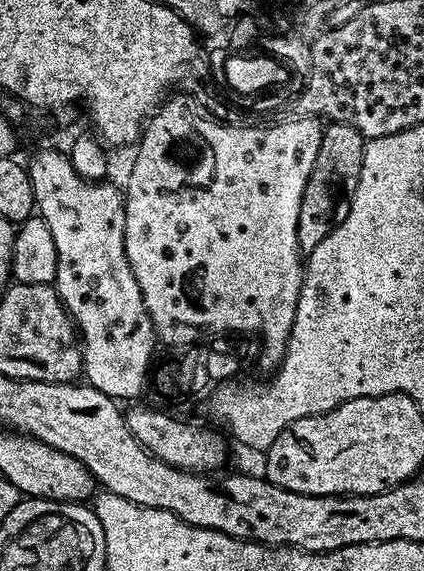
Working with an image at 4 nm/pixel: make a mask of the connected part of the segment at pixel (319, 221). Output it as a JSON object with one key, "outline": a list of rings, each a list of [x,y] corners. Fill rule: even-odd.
{"outline":[[[337,123],[330,124],[322,135],[321,147],[314,159],[313,171],[302,193],[298,216],[297,239],[300,250],[311,254],[313,247],[329,235],[329,231],[344,221],[351,206],[352,193],[360,177],[365,143],[355,129]]]}

